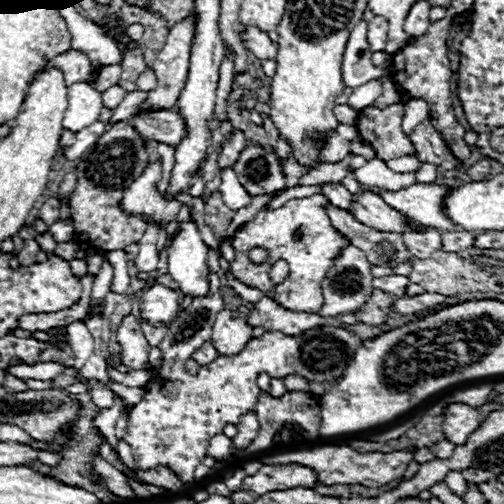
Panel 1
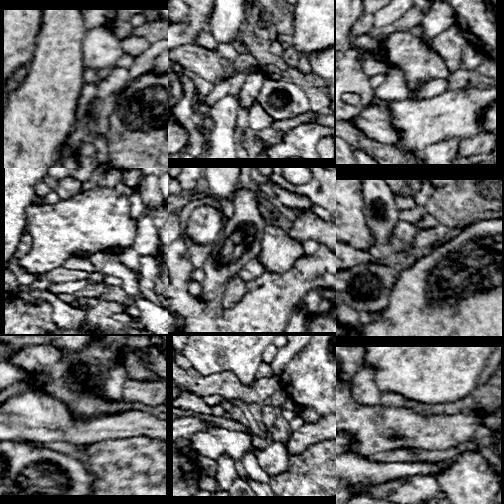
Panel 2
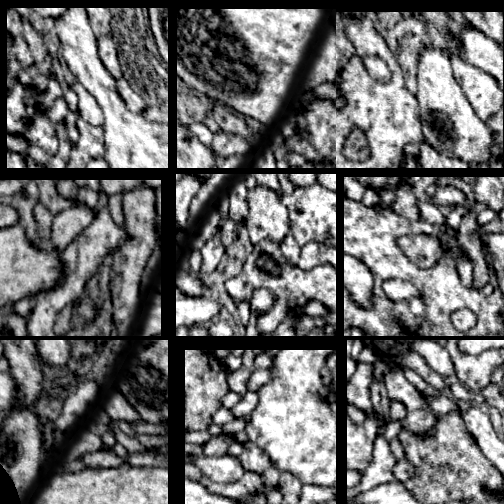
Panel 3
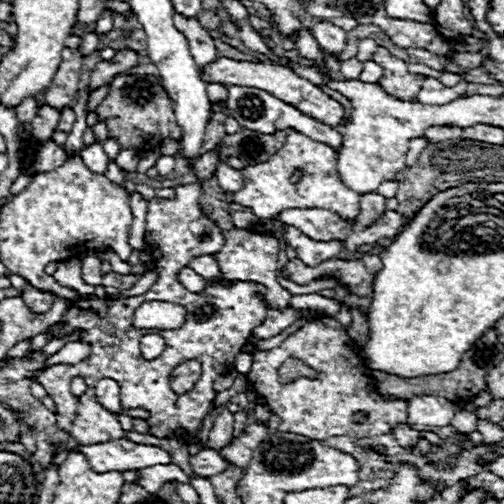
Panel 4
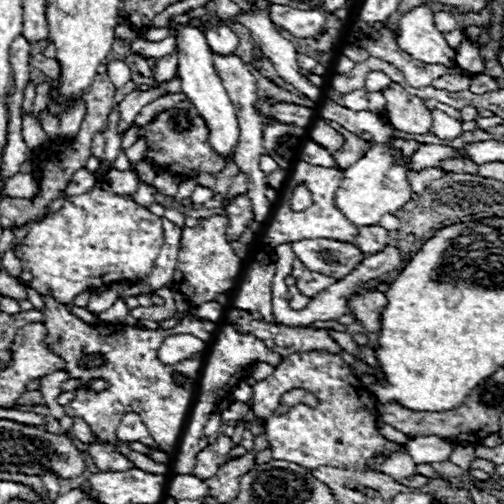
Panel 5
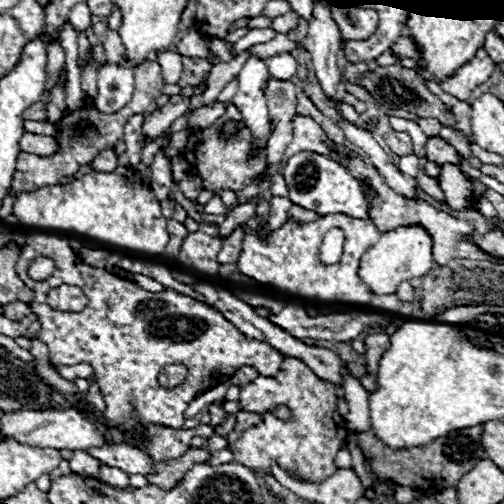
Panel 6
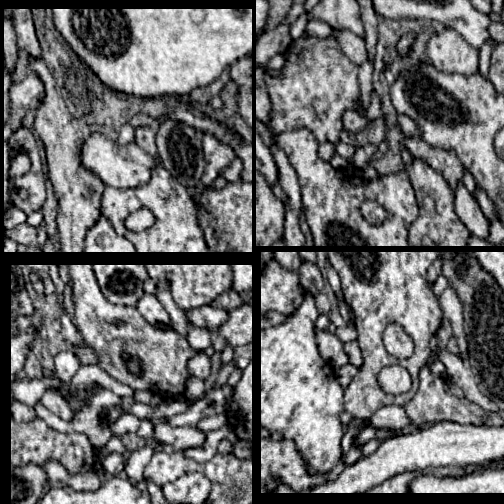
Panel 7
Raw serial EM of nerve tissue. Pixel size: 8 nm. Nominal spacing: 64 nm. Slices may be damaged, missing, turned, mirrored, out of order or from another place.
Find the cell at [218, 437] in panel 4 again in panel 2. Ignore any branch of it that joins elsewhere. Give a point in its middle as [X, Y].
[268, 418]

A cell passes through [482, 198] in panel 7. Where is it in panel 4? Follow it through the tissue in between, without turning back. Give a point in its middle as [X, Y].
[187, 493]

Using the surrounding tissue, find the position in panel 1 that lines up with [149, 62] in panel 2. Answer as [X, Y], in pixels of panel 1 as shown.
[122, 116]

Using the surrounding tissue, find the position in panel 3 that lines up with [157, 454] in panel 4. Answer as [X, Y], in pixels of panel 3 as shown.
[502, 252]

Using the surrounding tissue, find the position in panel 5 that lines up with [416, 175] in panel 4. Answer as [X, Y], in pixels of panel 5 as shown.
[424, 212]

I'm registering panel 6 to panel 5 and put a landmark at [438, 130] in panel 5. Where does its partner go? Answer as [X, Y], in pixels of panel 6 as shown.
[479, 215]

